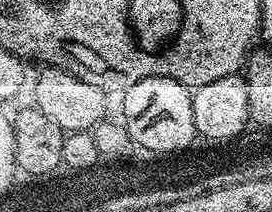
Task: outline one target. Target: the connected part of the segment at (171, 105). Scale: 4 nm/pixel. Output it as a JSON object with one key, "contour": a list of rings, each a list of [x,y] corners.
{"contour":[[[141,78],[141,82],[133,82],[133,86],[129,86],[127,91],[122,93],[121,100],[123,100],[123,116],[121,115],[122,123],[127,125],[129,134],[135,139],[136,145],[140,149],[148,148],[146,150],[151,154],[168,154],[167,152],[183,152],[192,147],[195,143],[195,123],[193,122],[193,102],[191,101],[192,89],[187,88],[181,82],[177,82],[173,78]]]}

